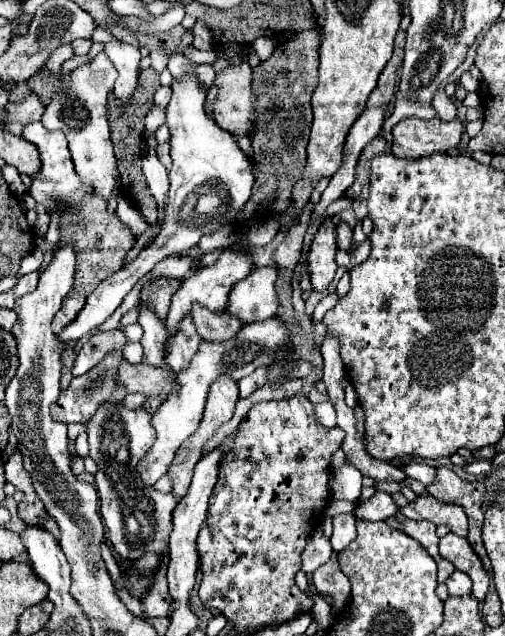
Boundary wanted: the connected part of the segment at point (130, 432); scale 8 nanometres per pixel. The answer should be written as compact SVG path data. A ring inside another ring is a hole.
M104 402L92 420L88 422L88 444L90 456L98 464L96 488L100 496L100 516L108 530L114 550L122 558L136 560L146 552L164 554L168 550L168 536L172 532L172 512L180 498L172 492L158 492L154 486L144 486L140 474L136 474L136 464L146 454L148 446L154 442L154 428L150 424L150 414L142 408L124 410L118 404ZM128 518L134 518L138 526L128 526Z

